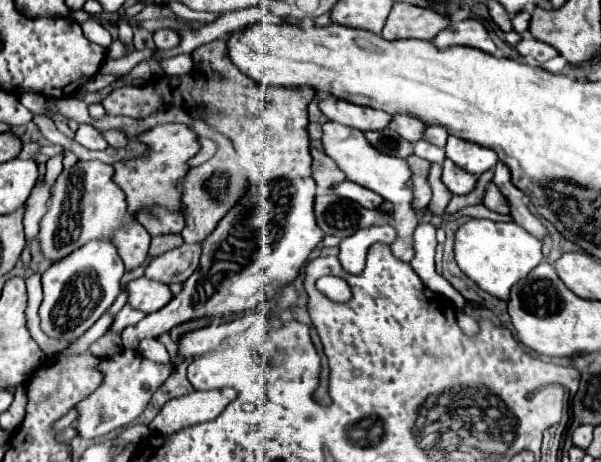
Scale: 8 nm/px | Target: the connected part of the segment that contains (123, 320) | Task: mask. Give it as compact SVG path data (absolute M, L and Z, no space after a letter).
M126 304L126 306L116 314L116 320L114 320L114 324L112 324L112 330L122 332L126 326L132 326L132 324L140 322L144 316L146 316L146 314L144 314L142 310L134 310L132 306Z

